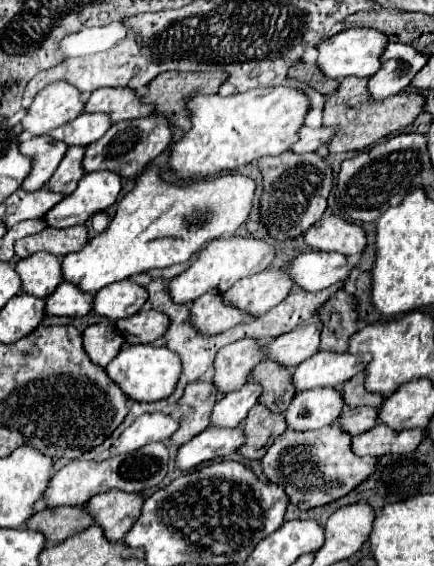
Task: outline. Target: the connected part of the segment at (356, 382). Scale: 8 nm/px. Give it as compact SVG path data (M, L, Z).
M365 372L353 376L349 382L345 382L343 392L345 392L345 402L349 406L375 406L375 408L379 408L385 400L383 394L365 390Z

